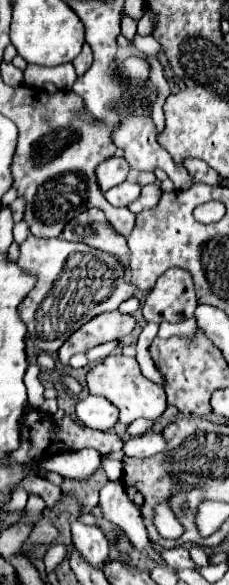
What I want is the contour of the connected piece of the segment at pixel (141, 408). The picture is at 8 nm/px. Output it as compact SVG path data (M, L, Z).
M122 353L110 355L102 359L98 365L90 369L86 375L88 389L92 395L104 395L108 401L112 401L120 409L120 423L130 425L132 421L144 417L144 419L158 419L166 409L166 393L160 385L154 385L150 379L146 379L140 371L140 365L134 357L126 357Z

